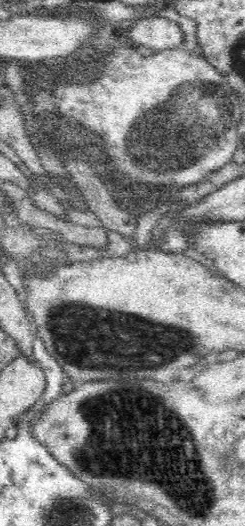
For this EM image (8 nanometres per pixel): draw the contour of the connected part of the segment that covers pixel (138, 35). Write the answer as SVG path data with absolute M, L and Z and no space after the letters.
M148 17L133 22L127 38L133 45L152 48L157 53L181 48L183 29L173 20Z

